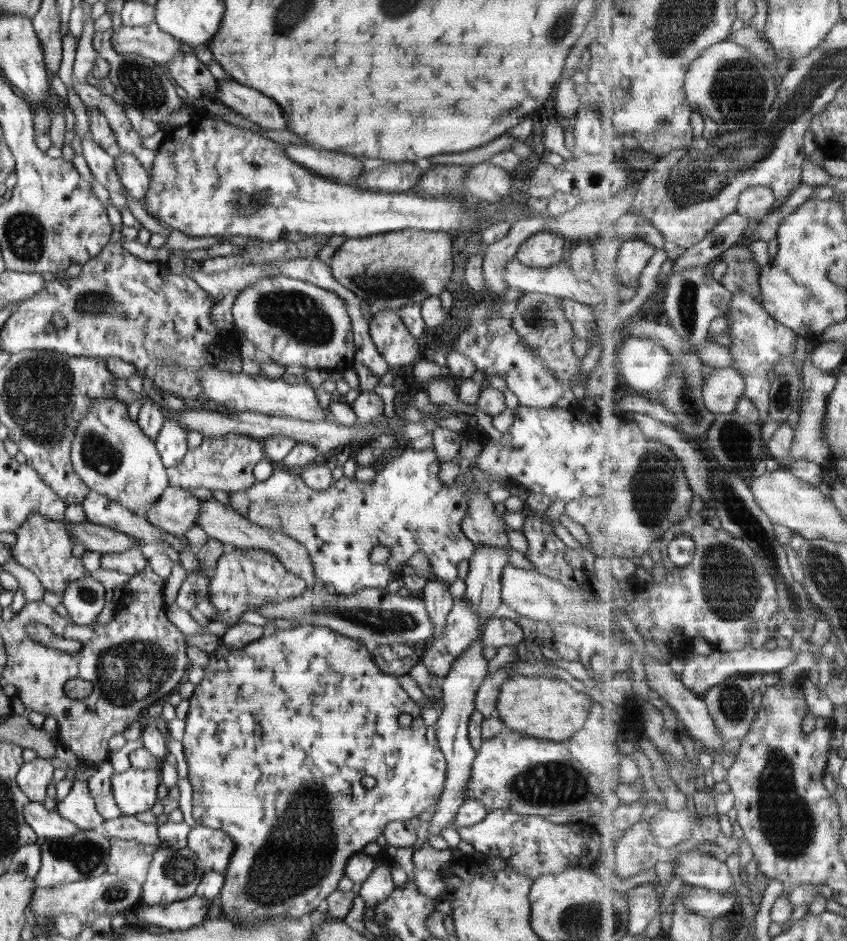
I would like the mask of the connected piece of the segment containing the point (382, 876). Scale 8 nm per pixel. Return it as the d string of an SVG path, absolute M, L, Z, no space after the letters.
M380 860L374 872L362 883L360 897L365 906L375 909L390 897L396 887L392 882L390 870L391 868Z

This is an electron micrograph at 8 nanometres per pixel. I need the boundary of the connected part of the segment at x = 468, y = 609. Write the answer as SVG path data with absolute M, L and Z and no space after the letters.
M464 597L454 599L442 637L431 640L426 653L421 658L428 671L440 680L448 675L452 664L478 637L480 623L482 618L474 612L474 607L468 599Z

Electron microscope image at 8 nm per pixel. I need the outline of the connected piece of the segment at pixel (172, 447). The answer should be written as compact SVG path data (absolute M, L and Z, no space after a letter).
M165 420L155 443L161 461L166 468L175 467L187 453L187 436L189 430L178 422Z

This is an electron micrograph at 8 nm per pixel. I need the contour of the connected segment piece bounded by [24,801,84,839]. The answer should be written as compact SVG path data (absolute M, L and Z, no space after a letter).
M28 801L24 807L24 818L34 829L38 837L69 837L78 831L84 831L66 817L60 816L57 809L47 809L43 803Z

